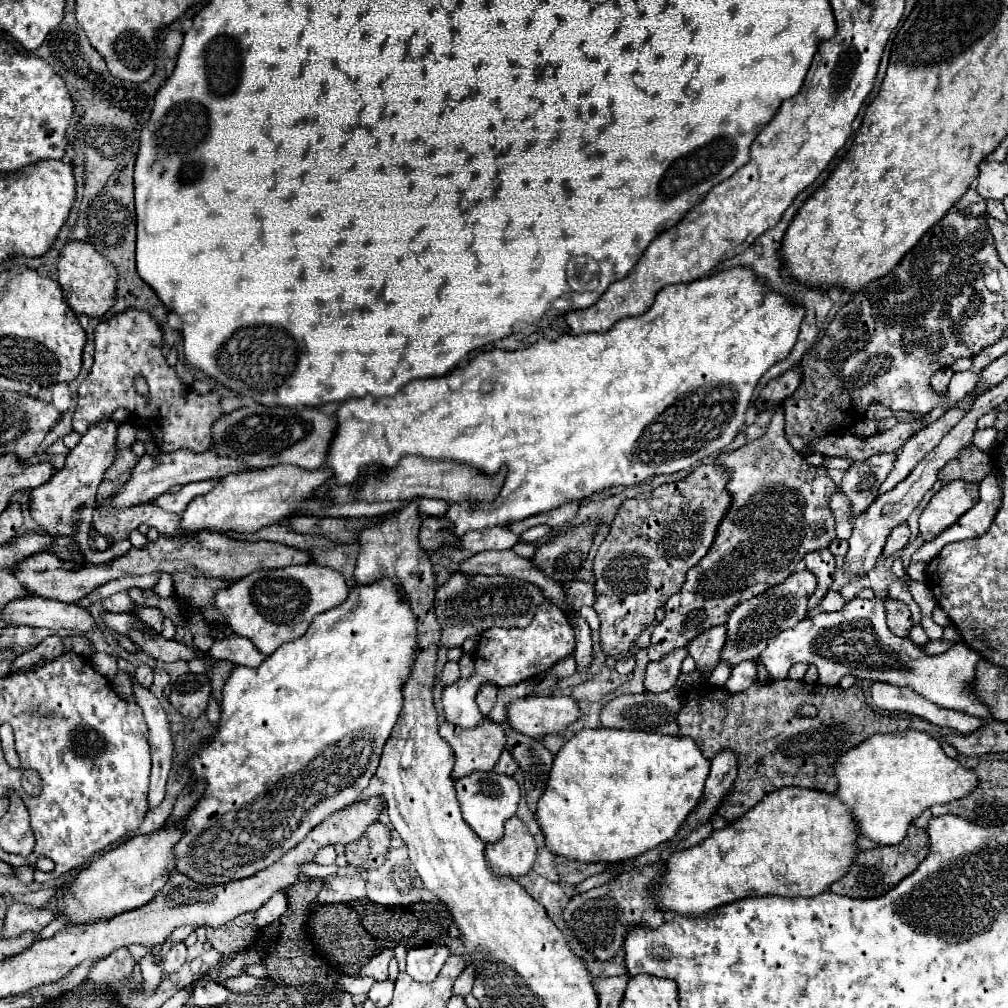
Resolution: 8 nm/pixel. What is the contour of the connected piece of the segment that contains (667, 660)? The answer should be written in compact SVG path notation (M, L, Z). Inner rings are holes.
M681 648L681 650L669 652L665 658L657 662L649 662L647 672L645 672L645 688L651 692L673 688L679 676L679 666L687 654L689 654L687 648Z

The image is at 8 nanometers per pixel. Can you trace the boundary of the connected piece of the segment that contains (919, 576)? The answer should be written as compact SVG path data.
M917 562L917 563L911 563L906 570L911 579L915 581L925 581L926 569L927 569L927 563Z

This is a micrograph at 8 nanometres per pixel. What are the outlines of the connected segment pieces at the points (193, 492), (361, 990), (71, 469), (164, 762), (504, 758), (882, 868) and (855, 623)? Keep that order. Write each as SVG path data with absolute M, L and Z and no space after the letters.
M211 478L211 480L203 480L203 482L191 482L191 484L185 484L177 494L171 494L171 492L165 492L161 496L157 496L153 500L153 504L157 504L159 508L167 510L167 512L175 512L175 514L183 514L187 504L197 498L197 496L203 496L207 492L213 490L213 486L217 484L219 480Z
M341 976L337 981L338 985L341 984L344 991L351 995L367 994L372 988L375 980L371 977L348 977Z
M113 418L89 426L89 432L67 454L67 464L53 476L53 480L29 492L31 518L51 536L75 538L81 552L85 554L85 560L91 564L104 564L109 560L115 560L132 547L128 539L116 542L104 551L97 551L89 544L89 527L95 508L97 488L103 482L105 470L115 462L117 456L117 428L119 422L115 422Z
M135 678L133 680L133 692L137 698L137 704L141 706L147 726L149 726L149 744L151 744L151 758L153 758L153 768L151 768L151 782L149 782L149 810L157 808L165 796L165 782L171 772L171 762L173 762L173 740L171 740L171 730L167 722L167 714L161 708L159 700L151 694L149 688L141 688Z
M503 752L501 754L501 760L497 762L497 766L495 766L495 772L501 772L501 774L509 774L509 776L513 776L515 772L517 772L517 762L513 760L513 754L511 752Z
M909 826L907 836L901 844L895 846L881 846L875 850L863 850L855 864L851 866L849 874L841 880L837 880L835 884L831 884L831 892L835 894L845 894L845 896L853 896L853 898L873 898L873 896L881 896L887 890L891 890L895 884L899 884L905 876L909 876L919 864L921 860L925 860L925 856L929 854L929 842L927 842L927 832L917 828L917 826Z
M853 598L839 612L809 616L797 626L775 636L761 654L761 660L771 680L785 680L793 664L805 662L817 666L819 682L827 686L839 684L839 680L847 674L853 674L861 680L911 686L915 692L943 708L963 710L971 716L985 720L989 718L989 708L985 708L985 704L981 704L973 692L975 664L979 662L979 658L979 652L969 648L965 642L953 644L951 650L947 650L945 654L927 656L907 638L897 638L893 632L889 632L885 624L885 608L881 598Z

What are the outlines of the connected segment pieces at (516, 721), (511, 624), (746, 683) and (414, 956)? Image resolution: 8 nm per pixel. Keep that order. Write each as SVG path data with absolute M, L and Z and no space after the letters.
M525 696L507 704L507 724L525 736L543 738L567 728L581 716L569 696Z
M453 574L447 584L443 584L435 594L435 608L437 608L437 620L441 624L441 646L453 648L463 646L463 642L469 636L477 636L485 632L487 628L503 626L503 628L517 628L517 626L529 626L533 620L535 610L539 604L545 602L543 592L519 578L511 576L481 576L481 574Z
M749 660L749 662L741 662L741 664L733 666L731 676L723 688L731 694L737 694L737 692L747 690L755 680L757 680L757 664L753 660Z
M441 944L413 948L407 952L407 974L419 982L433 982L449 956L449 948Z

